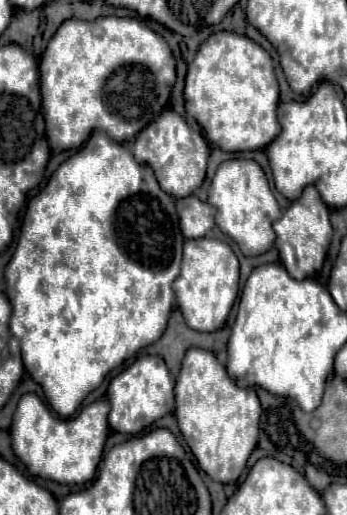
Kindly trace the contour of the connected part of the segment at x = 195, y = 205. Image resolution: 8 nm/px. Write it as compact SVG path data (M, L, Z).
M194 195L178 199L176 211L180 215L180 229L186 239L206 237L206 233L214 227L216 209L212 209L212 205L208 203L202 203Z

